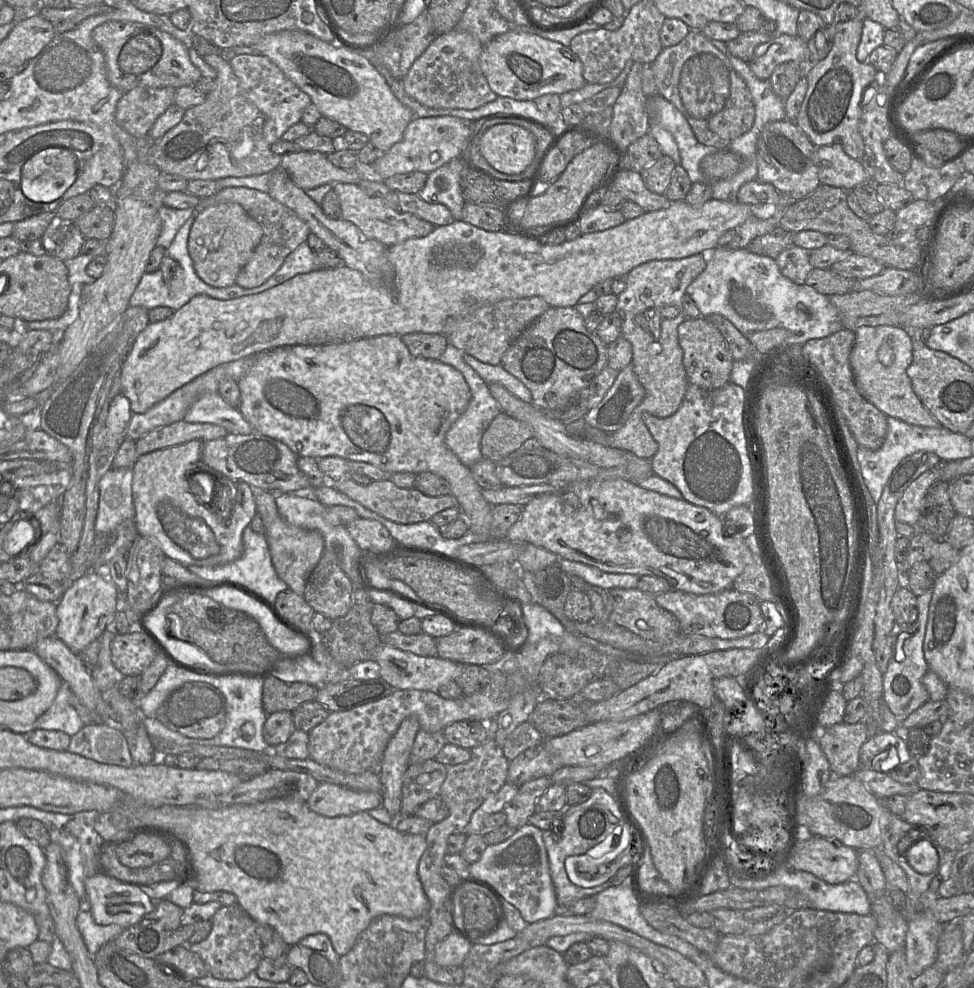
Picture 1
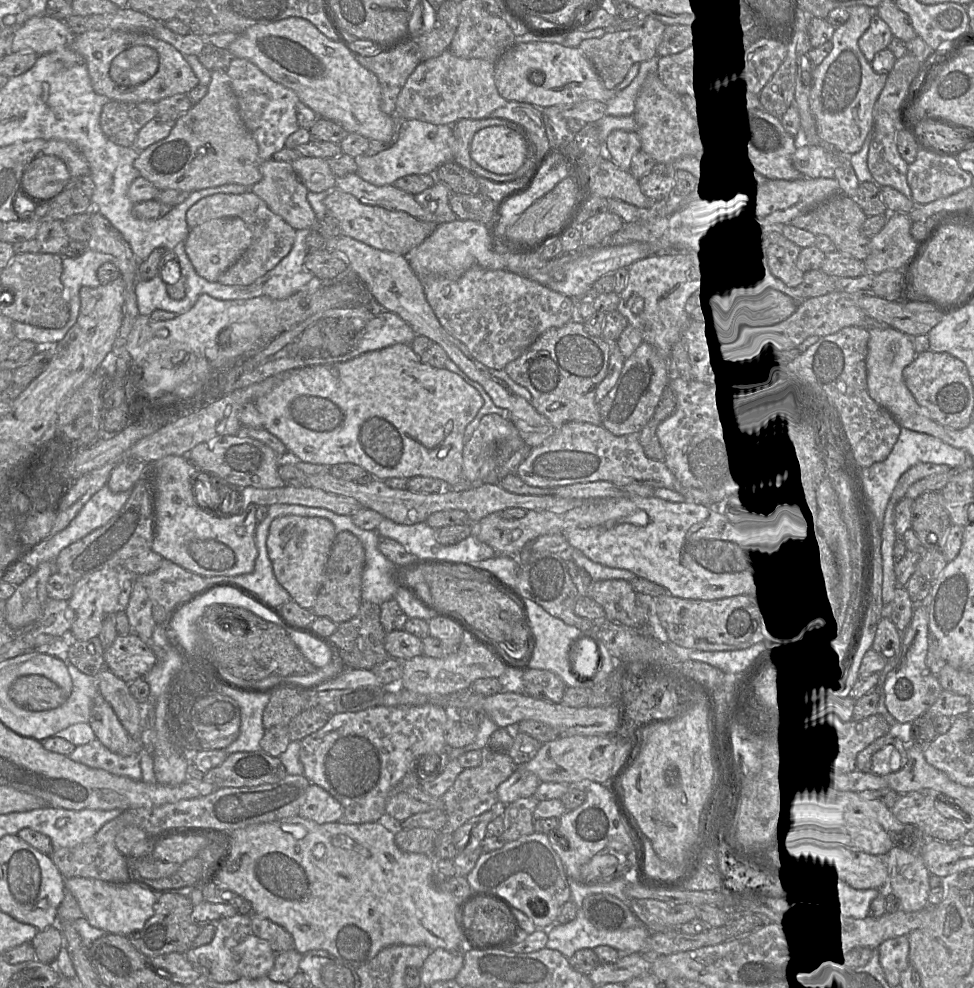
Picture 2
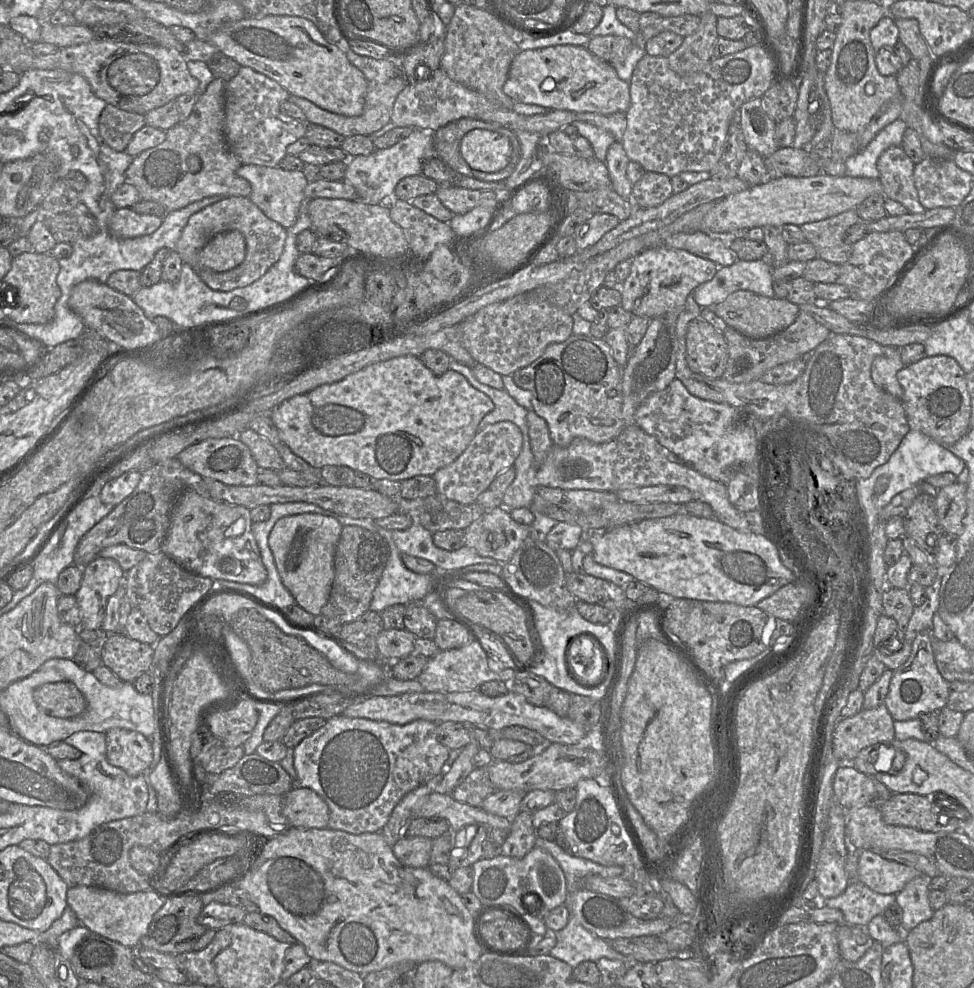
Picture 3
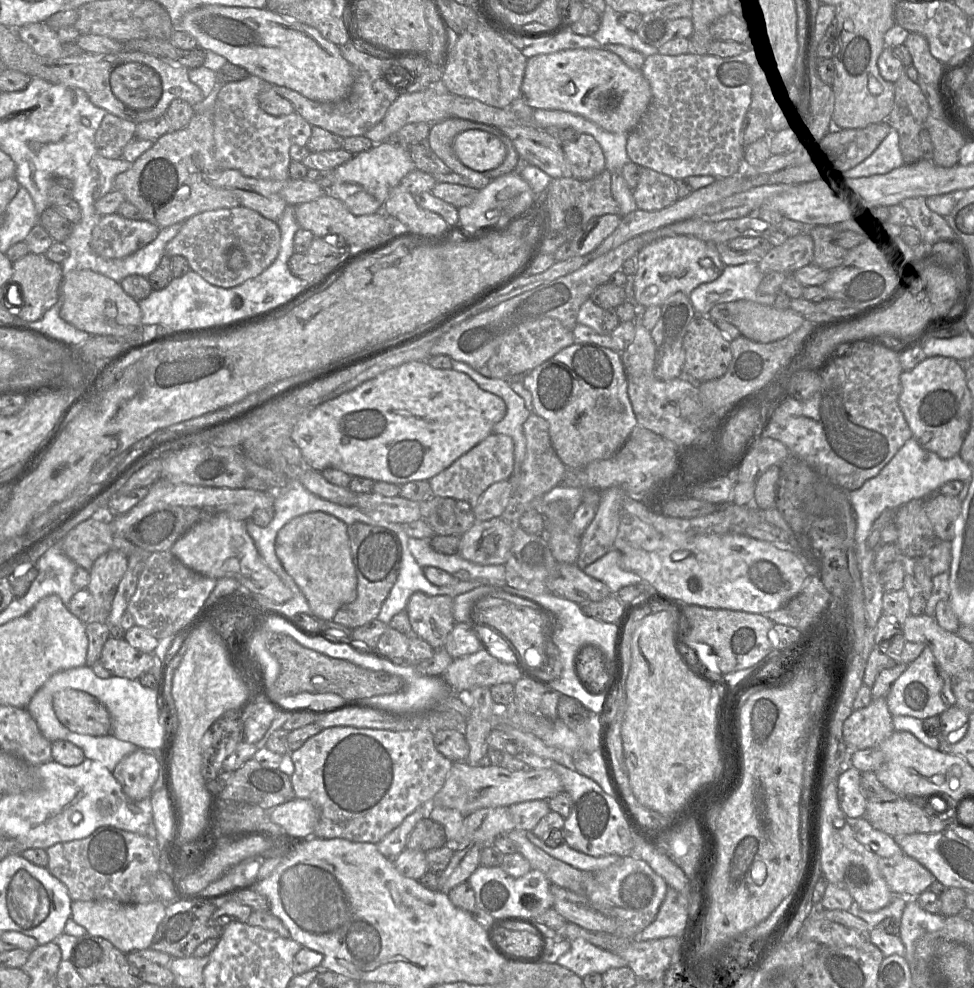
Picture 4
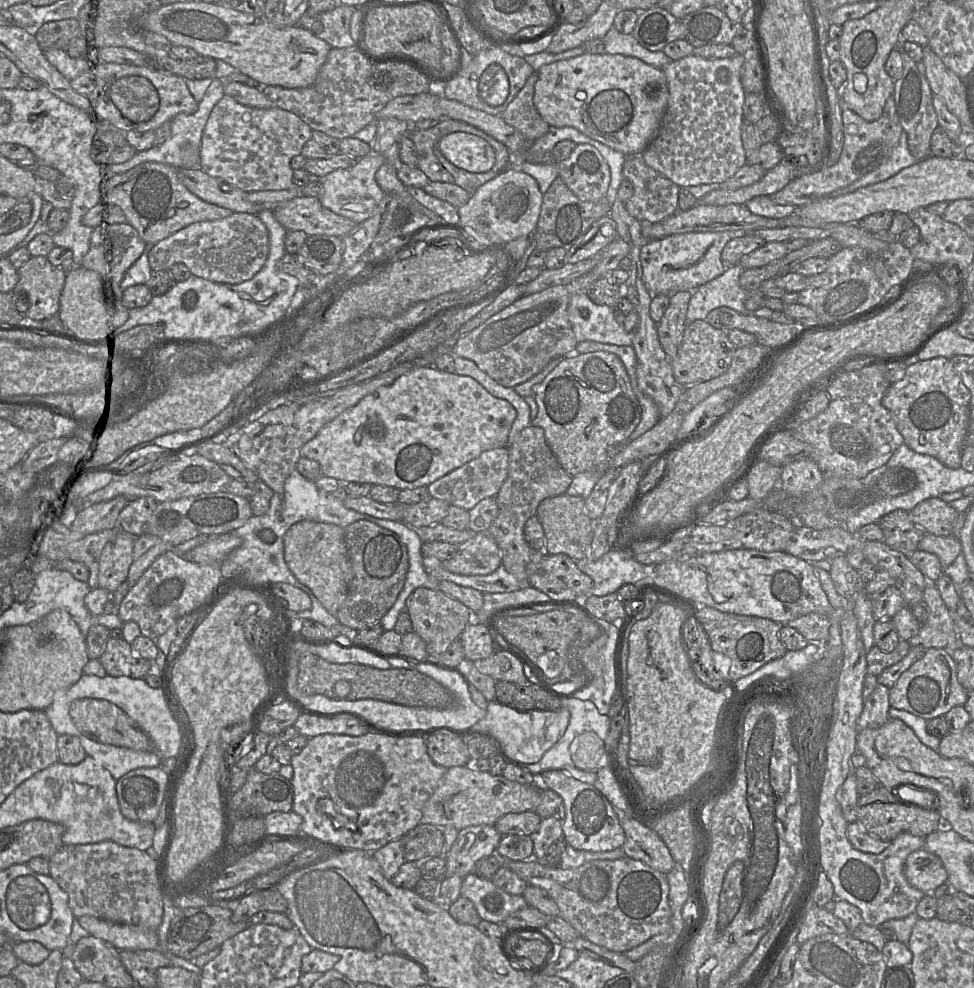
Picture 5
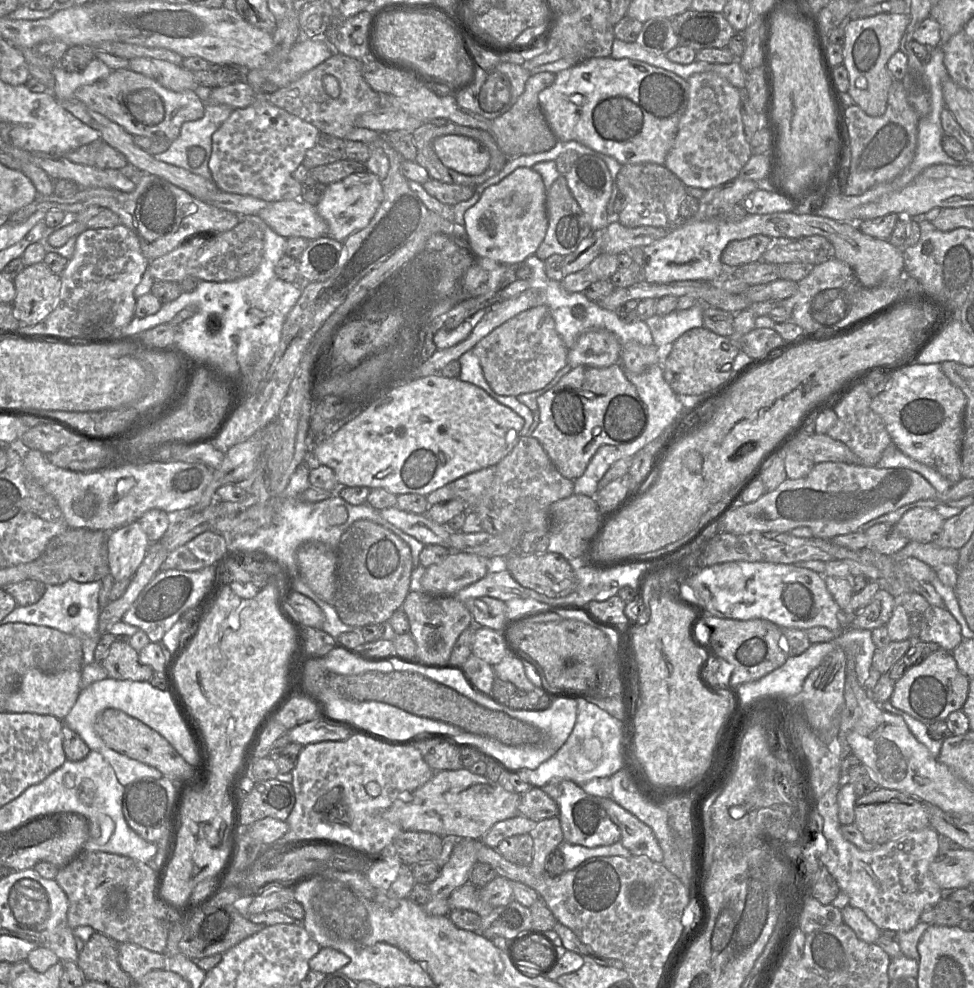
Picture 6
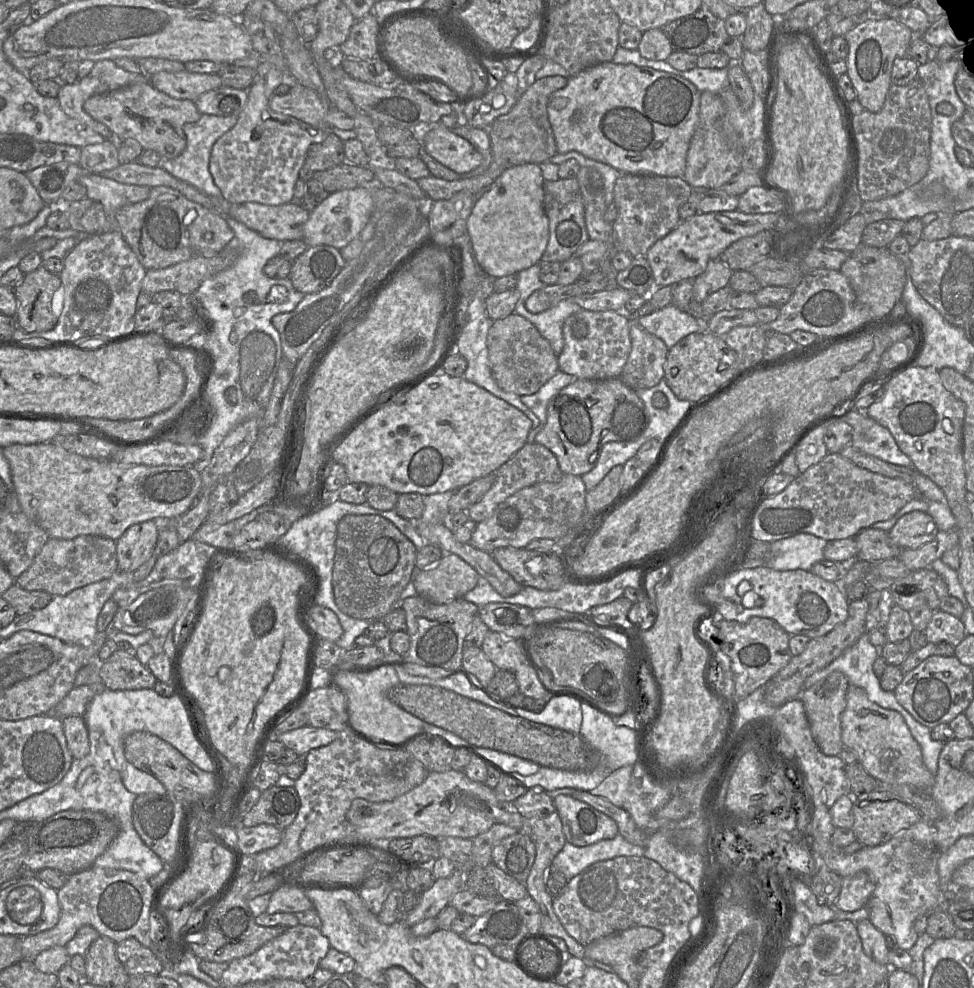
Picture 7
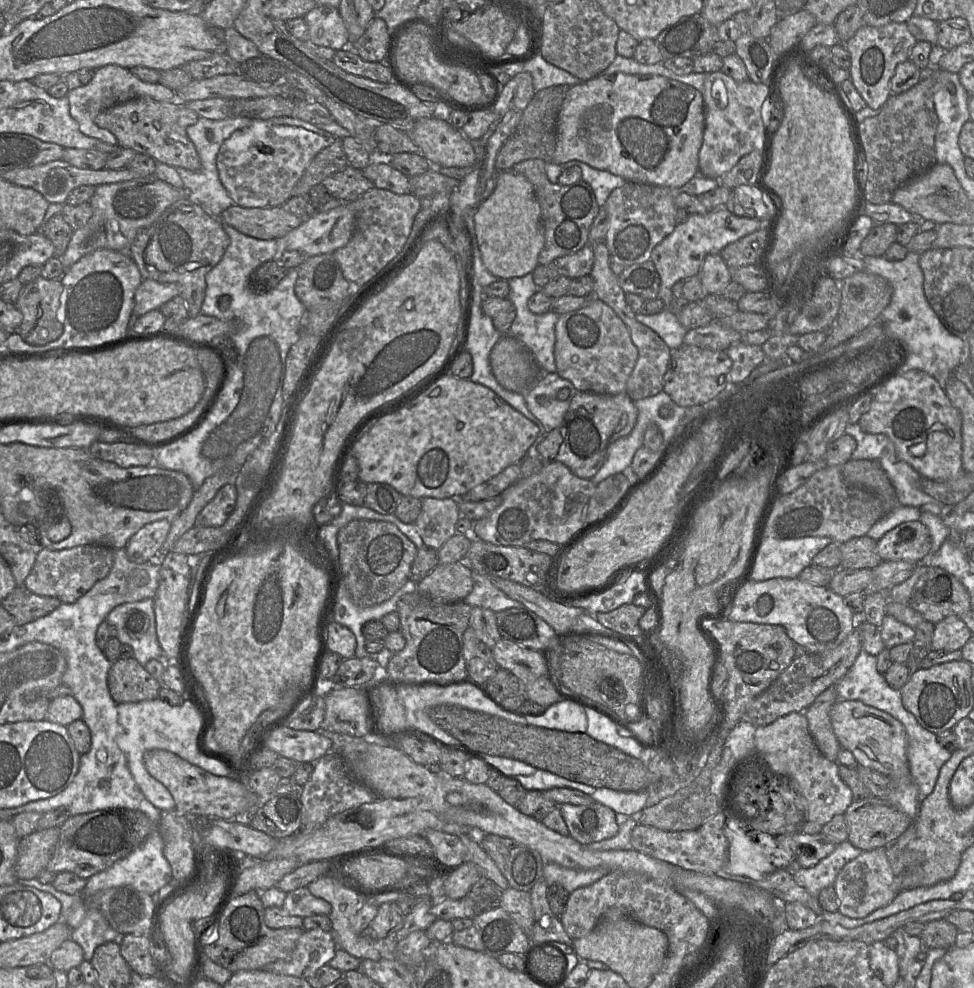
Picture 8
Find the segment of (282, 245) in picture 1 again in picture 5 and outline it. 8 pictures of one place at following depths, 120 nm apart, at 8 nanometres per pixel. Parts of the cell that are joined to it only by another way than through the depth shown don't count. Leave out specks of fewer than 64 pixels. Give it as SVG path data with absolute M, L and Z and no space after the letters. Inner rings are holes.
M233 213L220 220L190 224L149 247L149 262L153 271L170 270L174 264L183 263L198 277L218 283L238 284L252 279L265 265L269 254L269 234L257 215Z

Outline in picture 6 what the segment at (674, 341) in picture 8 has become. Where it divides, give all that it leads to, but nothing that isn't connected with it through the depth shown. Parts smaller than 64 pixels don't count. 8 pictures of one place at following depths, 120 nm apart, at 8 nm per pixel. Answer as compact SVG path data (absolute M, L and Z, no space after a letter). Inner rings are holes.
M698 303L686 310L674 310L665 316L653 315L644 322L648 325L653 344L667 350L686 331L703 327L705 305Z

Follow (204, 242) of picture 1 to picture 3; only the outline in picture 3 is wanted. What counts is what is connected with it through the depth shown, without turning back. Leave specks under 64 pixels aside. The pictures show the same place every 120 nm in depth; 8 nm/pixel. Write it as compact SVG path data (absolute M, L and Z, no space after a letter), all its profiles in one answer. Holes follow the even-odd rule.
M230 230L215 235L201 250L201 263L216 272L225 272L245 259L246 242L243 234Z

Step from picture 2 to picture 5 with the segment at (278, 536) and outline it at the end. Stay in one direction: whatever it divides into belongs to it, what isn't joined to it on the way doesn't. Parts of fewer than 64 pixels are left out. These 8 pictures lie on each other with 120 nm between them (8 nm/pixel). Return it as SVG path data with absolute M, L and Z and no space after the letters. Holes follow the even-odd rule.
M302 520L286 531L283 543L284 559L290 571L310 589L330 614L336 616L346 599L353 577L345 544L345 529L332 523Z

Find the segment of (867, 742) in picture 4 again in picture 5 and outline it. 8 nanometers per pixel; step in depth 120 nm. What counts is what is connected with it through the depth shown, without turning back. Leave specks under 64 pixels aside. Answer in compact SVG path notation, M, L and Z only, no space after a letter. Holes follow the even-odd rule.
M878 684L869 698L865 701L863 711L858 719L858 728L878 728L889 719L890 688Z

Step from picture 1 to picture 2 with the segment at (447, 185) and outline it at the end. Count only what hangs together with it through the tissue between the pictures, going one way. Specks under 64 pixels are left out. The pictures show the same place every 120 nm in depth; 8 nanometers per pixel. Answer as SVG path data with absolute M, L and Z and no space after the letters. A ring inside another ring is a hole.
M437 181L432 187L413 196L422 207L434 213L436 224L443 224L457 219L449 204L451 195L449 187Z

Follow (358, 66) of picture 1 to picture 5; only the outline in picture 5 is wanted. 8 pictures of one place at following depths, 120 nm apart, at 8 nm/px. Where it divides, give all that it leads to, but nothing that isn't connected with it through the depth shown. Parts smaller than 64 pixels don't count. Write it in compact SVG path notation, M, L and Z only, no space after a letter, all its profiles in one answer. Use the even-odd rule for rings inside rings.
M224 3L163 4L142 16L140 25L164 36L174 46L192 48L201 56L222 60L259 84L284 88L312 85L332 49L330 44L298 25L277 27L265 16L240 12Z

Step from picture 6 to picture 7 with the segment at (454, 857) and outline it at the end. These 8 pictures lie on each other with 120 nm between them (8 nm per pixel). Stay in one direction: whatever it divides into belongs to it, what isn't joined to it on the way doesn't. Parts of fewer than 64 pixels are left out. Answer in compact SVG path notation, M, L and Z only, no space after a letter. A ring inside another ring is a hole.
M456 867L447 878L435 880L433 885L422 893L418 905L406 914L405 922L409 927L437 915L449 905L452 897L465 888L466 873Z

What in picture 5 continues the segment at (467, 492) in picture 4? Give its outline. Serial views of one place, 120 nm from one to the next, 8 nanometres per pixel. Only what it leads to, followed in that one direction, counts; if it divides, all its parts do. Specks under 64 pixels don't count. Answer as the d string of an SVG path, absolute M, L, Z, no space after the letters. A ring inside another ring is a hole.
M507 447L484 451L477 458L431 483L427 487L429 496L469 511L482 499L496 496L508 475L508 467Z

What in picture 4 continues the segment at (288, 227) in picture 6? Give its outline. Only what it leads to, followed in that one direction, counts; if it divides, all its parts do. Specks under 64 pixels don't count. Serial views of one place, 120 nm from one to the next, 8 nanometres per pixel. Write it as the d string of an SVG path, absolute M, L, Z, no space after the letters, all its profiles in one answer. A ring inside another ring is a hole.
M329 194L295 206L295 217L300 228L311 231L316 238L338 235L352 249L376 247L391 238L391 233L388 234L388 217L384 213L356 216Z

